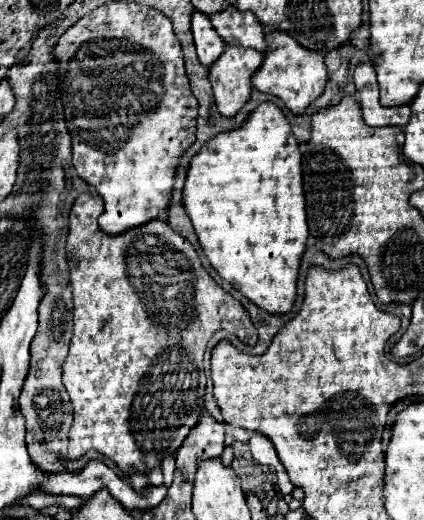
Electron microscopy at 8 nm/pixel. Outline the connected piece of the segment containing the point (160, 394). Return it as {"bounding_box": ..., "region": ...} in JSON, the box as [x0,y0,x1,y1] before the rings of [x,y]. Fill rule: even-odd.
{"bounding_box":[62,194,258,474],"region":[[[80,194],[76,198],[76,202],[72,204],[70,232],[68,232],[68,240],[66,240],[68,270],[70,270],[72,300],[74,300],[74,336],[70,340],[68,356],[62,362],[62,382],[64,382],[64,388],[66,388],[68,396],[70,396],[70,402],[74,406],[74,424],[72,424],[70,436],[68,436],[68,444],[70,444],[68,446],[68,458],[76,460],[76,458],[84,456],[88,450],[96,450],[96,452],[108,456],[110,460],[114,460],[118,464],[118,468],[124,470],[126,474],[128,474],[130,468],[136,468],[138,472],[146,472],[150,468],[160,466],[160,460],[164,456],[176,454],[176,450],[180,448],[182,440],[188,436],[190,428],[198,422],[200,410],[204,406],[204,388],[206,388],[202,356],[204,356],[206,344],[212,338],[212,334],[216,330],[224,328],[230,334],[238,336],[246,344],[256,344],[258,334],[256,334],[256,328],[254,328],[248,312],[244,310],[244,306],[236,298],[232,298],[222,286],[216,284],[216,280],[204,270],[196,250],[188,244],[188,240],[184,240],[178,232],[174,232],[168,222],[150,220],[150,222],[138,226],[138,228],[130,228],[130,232],[122,232],[122,236],[106,236],[106,232],[102,232],[102,228],[96,222],[103,211],[104,204],[100,196]],[[130,262],[138,264],[138,268],[132,270],[132,272],[130,272]]]}

